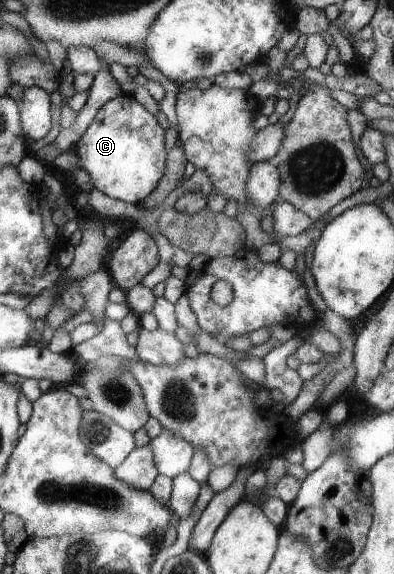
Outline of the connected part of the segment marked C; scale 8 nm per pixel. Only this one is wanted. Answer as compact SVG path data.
M129 93L106 102L72 150L79 157L80 167L89 173L95 189L113 199L138 205L157 187L167 159L161 125Z

